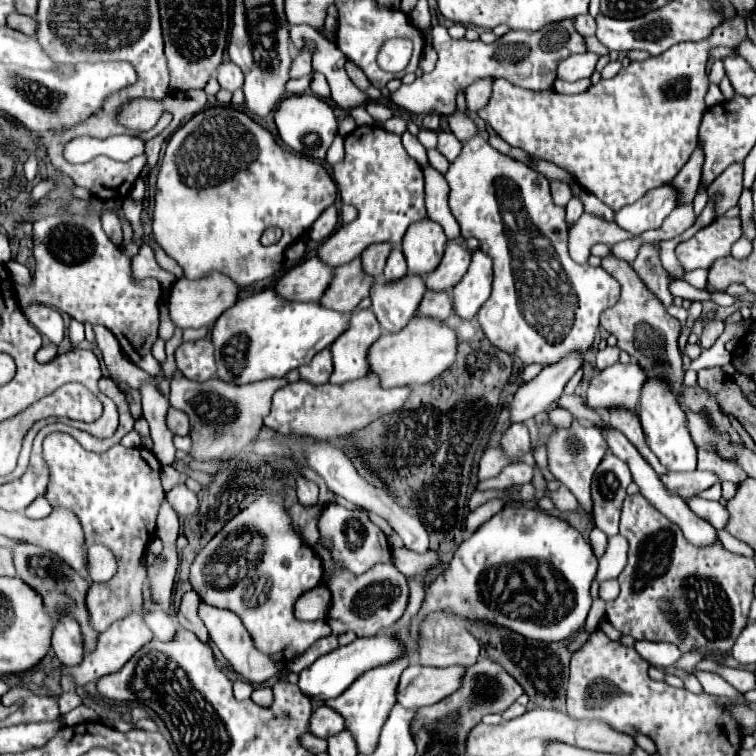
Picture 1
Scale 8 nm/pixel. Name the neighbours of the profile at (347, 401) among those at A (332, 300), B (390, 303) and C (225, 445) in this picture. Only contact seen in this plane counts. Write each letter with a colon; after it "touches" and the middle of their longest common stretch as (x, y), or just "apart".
A: apart
B: apart
C: touches (271, 402)

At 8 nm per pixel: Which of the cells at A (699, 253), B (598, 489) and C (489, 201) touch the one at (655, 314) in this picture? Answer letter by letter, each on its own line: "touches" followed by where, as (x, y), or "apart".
A: apart
B: apart
C: touches (619, 292)

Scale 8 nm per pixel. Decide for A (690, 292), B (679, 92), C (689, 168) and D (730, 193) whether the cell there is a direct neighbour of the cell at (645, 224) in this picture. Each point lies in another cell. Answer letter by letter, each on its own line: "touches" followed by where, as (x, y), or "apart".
A: apart
B: touches (643, 195)
C: touches (677, 192)
D: apart

